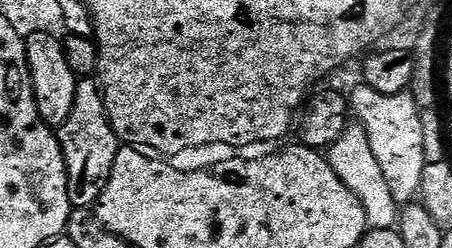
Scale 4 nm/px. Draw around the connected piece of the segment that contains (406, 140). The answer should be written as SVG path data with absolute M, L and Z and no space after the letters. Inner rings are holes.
M357 84L350 93L350 110L370 140L370 152L374 152L378 168L382 168L382 176L386 176L386 184L390 184L390 193L396 203L415 203L428 161L422 144L422 116L414 96L411 92L387 94Z

